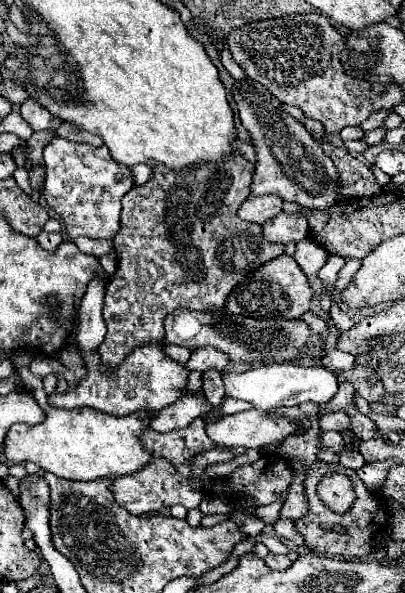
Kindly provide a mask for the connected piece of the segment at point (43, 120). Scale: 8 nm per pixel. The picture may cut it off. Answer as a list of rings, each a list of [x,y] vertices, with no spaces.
[[[28,98],[22,106],[20,106],[20,114],[22,118],[38,132],[38,130],[56,130],[62,120],[56,118],[54,114],[50,114],[44,106],[40,106],[36,100]]]

